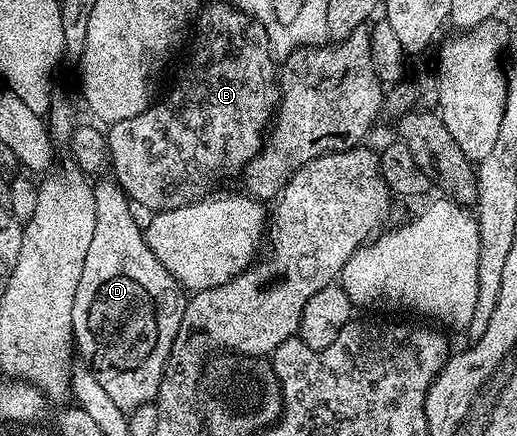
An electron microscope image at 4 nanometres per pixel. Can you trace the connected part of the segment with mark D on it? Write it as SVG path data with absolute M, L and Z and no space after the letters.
M102 175L93 182L92 192L95 203L94 238L90 241L90 249L86 249L82 277L78 277L78 289L74 293L72 337L79 352L81 349L84 353L83 362L94 373L94 377L98 377L98 382L114 400L114 405L118 405L118 409L125 413L131 413L142 405L156 401L174 337L182 325L182 313L188 304L188 295L149 249L144 239L144 227L135 219L131 200L120 183L113 176Z

